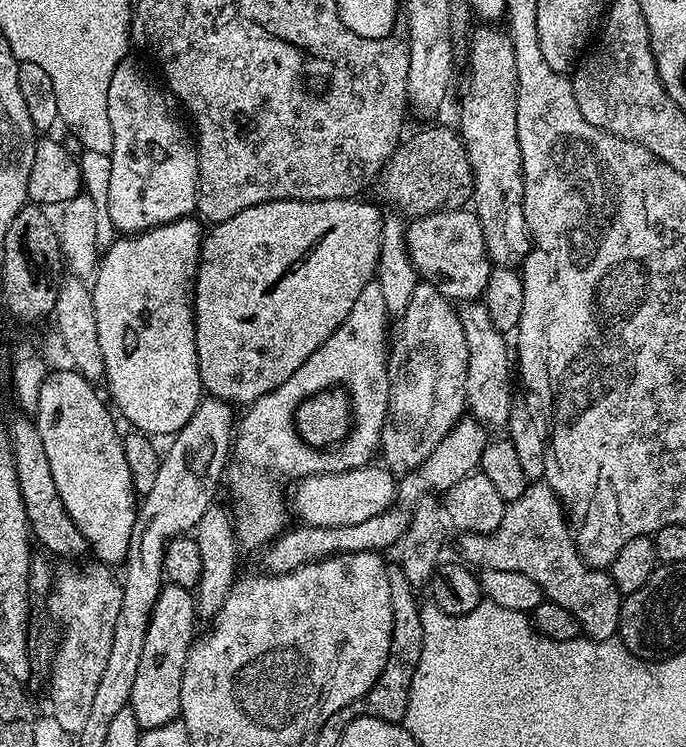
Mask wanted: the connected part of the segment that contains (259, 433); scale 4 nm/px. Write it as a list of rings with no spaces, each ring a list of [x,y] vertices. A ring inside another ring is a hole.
[[[374,282],[367,284],[362,294],[358,294],[358,302],[354,302],[354,310],[350,310],[342,326],[338,326],[338,330],[334,330],[334,334],[330,334],[330,338],[326,338],[326,342],[322,342],[322,346],[318,346],[318,350],[314,350],[314,354],[310,354],[310,358],[306,358],[306,362],[302,362],[302,366],[298,366],[298,370],[294,370],[294,374],[290,374],[286,382],[282,382],[282,386],[270,390],[270,394],[264,394],[262,398],[247,405],[245,412],[248,413],[241,420],[239,417],[238,427],[234,432],[234,451],[231,453],[230,463],[226,469],[226,480],[227,483],[232,483],[232,496],[240,507],[240,513],[235,513],[234,516],[234,527],[237,541],[241,545],[264,546],[285,531],[289,523],[287,522],[289,513],[286,511],[285,497],[284,500],[280,497],[280,488],[276,485],[280,472],[289,472],[290,475],[296,476],[295,478],[323,472],[350,472],[355,468],[369,467],[375,461],[372,460],[375,456],[377,459],[381,451],[380,435],[384,429],[384,420],[388,416],[388,395],[390,394],[390,378],[388,377],[390,324],[388,328],[388,320],[390,320],[390,314],[386,310],[386,302],[382,299],[382,286]],[[337,386],[343,387],[348,393],[348,399],[352,402],[352,426],[348,429],[347,436],[331,450],[311,448],[296,429],[294,419],[296,408],[303,400]]]

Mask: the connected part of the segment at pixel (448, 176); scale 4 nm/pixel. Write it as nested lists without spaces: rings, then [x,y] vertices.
[[[436,124],[410,136],[396,147],[394,154],[390,154],[375,181],[374,188],[380,191],[381,198],[408,218],[465,207],[473,199],[472,167],[459,131],[455,127]]]

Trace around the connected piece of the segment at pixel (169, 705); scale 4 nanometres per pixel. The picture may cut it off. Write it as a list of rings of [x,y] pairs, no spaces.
[[[165,583],[158,594],[158,602],[154,602],[154,610],[150,616],[150,626],[146,630],[146,646],[142,646],[142,662],[138,666],[138,675],[134,678],[134,690],[130,690],[128,703],[138,718],[140,729],[166,726],[166,722],[177,719],[182,702],[182,674],[186,666],[186,658],[192,649],[192,642],[197,635],[198,613],[197,599],[189,589],[177,584]]]

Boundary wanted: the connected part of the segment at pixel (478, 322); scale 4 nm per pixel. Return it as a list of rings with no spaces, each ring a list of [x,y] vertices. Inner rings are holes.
[[[465,300],[459,305],[462,334],[466,334],[468,369],[466,370],[466,408],[485,428],[507,429],[508,419],[514,407],[512,388],[508,383],[514,380],[514,360],[510,355],[510,344],[502,333],[490,322],[490,314],[480,300]]]

